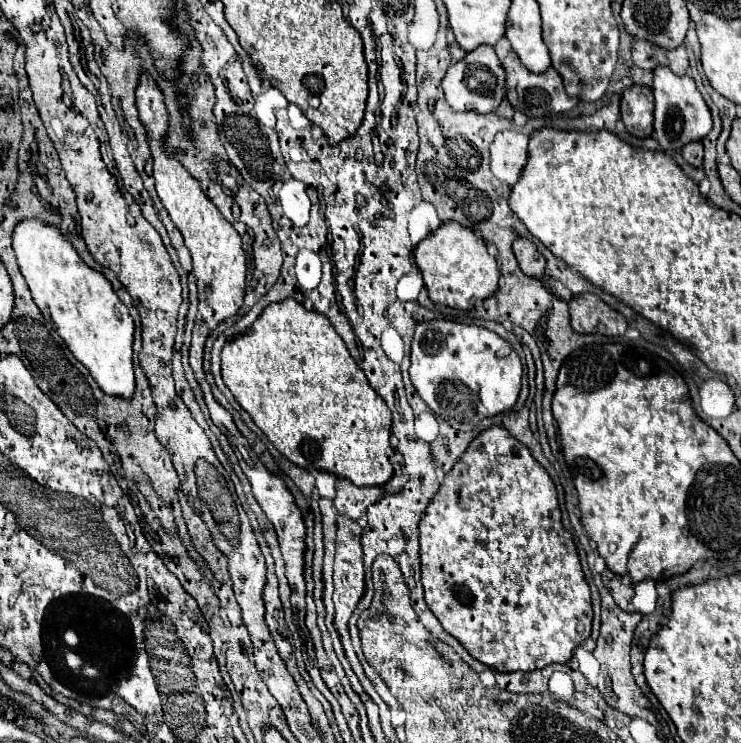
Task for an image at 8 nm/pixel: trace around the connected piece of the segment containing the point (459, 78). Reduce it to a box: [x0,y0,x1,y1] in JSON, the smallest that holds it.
[442,47,506,113]

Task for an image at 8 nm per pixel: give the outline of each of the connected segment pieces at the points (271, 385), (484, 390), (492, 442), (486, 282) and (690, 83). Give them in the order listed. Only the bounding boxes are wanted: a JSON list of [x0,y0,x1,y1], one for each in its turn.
[[220,299,392,487],[410,319,522,431],[420,427,592,673],[414,221,500,311],[654,67,712,153]]

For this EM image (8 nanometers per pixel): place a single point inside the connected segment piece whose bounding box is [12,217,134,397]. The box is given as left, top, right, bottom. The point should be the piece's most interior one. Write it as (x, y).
(96, 326)

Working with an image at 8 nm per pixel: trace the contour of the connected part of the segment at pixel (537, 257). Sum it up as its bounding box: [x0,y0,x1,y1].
[512,239,546,277]

